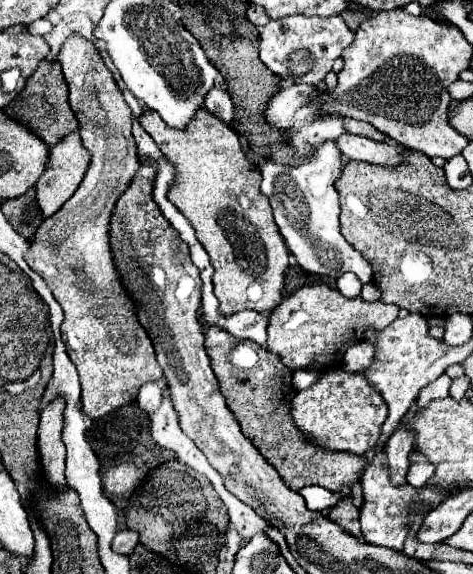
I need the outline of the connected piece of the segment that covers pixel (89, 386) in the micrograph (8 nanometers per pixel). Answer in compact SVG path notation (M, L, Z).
M71 35L57 59L69 85L69 105L79 121L79 135L83 147L91 153L91 163L73 197L37 229L27 263L45 279L65 311L61 333L67 355L79 371L81 405L85 415L99 419L135 401L141 383L163 377L153 343L137 319L135 303L121 285L109 245L109 217L141 163L133 147L129 105L95 45L81 35Z

